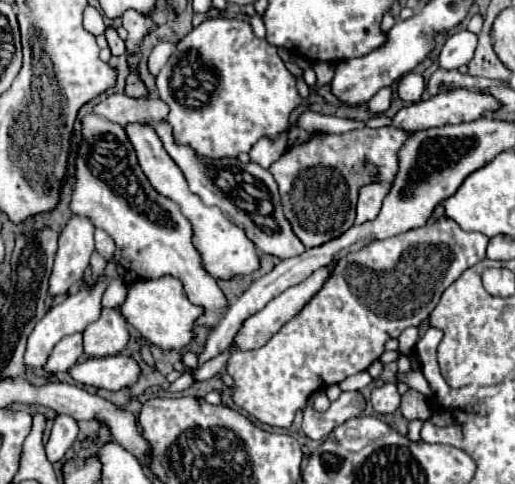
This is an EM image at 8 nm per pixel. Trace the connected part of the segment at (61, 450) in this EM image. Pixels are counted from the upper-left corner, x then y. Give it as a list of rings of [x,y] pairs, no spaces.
[[[59,414],[55,418],[55,424],[53,424],[53,430],[51,430],[49,442],[45,446],[49,462],[59,462],[65,456],[67,448],[77,438],[77,432],[79,432],[79,428],[77,428],[77,422],[73,418],[69,418],[65,414]]]

